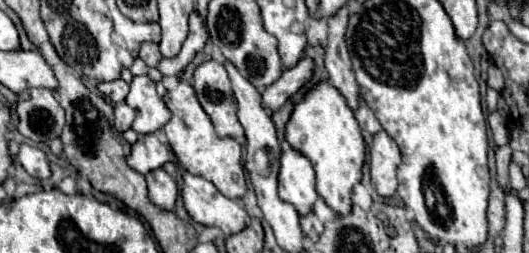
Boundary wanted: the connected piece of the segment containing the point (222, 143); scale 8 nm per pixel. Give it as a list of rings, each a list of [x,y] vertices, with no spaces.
[[[179,82],[165,94],[165,104],[173,112],[173,118],[165,126],[165,134],[181,166],[195,176],[203,176],[217,186],[227,198],[243,198],[247,192],[245,170],[241,166],[241,146],[233,138],[219,138],[211,124],[211,118],[201,108],[195,90],[189,82]]]

